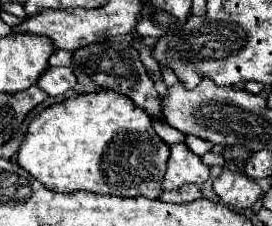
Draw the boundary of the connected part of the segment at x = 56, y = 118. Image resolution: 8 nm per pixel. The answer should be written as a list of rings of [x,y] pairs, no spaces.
[[[99,90],[73,96],[41,110],[29,124],[29,132],[21,144],[17,164],[53,192],[85,190],[125,198],[159,198],[163,192],[161,182],[167,170],[167,158],[169,146],[153,130],[149,114],[143,108],[135,106],[127,96],[115,94],[113,90]]]

